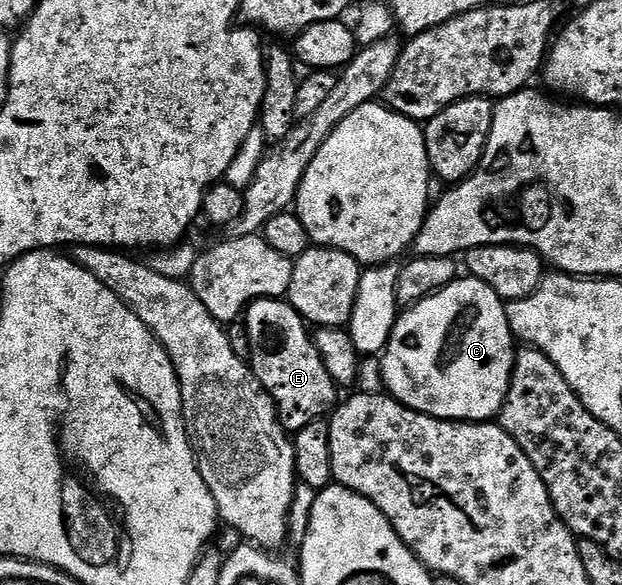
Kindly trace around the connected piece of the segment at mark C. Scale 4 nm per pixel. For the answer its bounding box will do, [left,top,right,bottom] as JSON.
[381,275,517,423]

